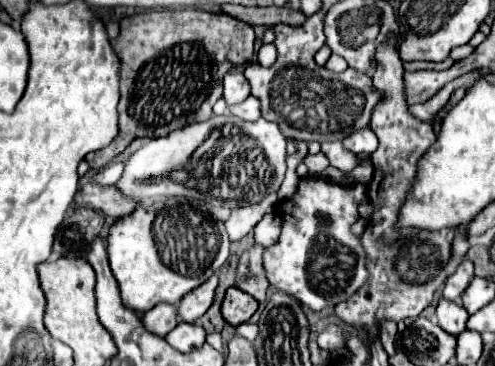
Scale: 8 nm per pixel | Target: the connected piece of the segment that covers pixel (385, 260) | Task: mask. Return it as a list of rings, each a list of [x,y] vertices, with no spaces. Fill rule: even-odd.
[[[396,44],[382,48],[376,56],[376,72],[372,76],[374,88],[382,94],[370,120],[370,128],[380,140],[376,152],[370,154],[374,164],[374,176],[368,184],[368,200],[374,204],[374,214],[362,234],[362,246],[366,248],[366,266],[370,272],[368,282],[346,302],[336,306],[336,316],[342,322],[366,328],[370,338],[376,338],[376,322],[382,318],[404,320],[418,316],[430,302],[442,280],[448,278],[446,264],[452,258],[452,242],[448,240],[448,228],[440,232],[418,228],[396,228],[398,214],[406,202],[418,176],[418,162],[426,150],[436,142],[430,122],[414,118],[406,104],[404,92],[404,68],[398,56]]]

